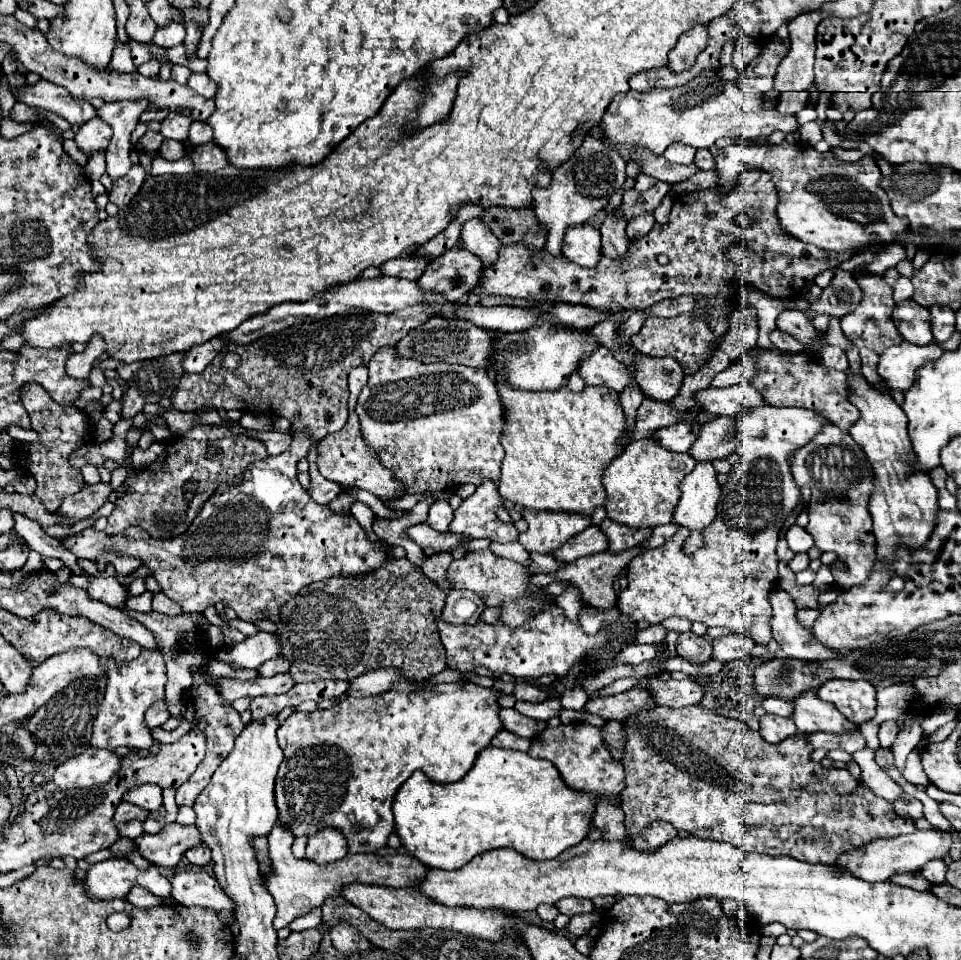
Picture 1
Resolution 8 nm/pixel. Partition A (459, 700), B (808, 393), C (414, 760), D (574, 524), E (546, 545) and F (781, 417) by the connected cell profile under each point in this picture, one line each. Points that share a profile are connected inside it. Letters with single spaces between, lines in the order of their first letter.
A C
B
D E
F

